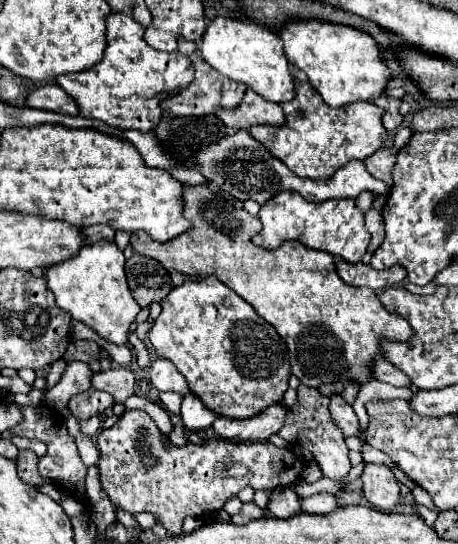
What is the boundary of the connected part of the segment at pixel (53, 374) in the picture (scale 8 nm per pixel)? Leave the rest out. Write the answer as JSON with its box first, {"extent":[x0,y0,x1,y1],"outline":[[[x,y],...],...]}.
{"extent":[44,359,66,391],"outline":[[[58,359],[58,361],[48,369],[48,375],[46,375],[46,389],[44,389],[44,391],[48,391],[50,387],[54,387],[54,385],[60,381],[60,375],[62,375],[64,367],[66,367],[66,361],[64,361],[64,359]]]}

